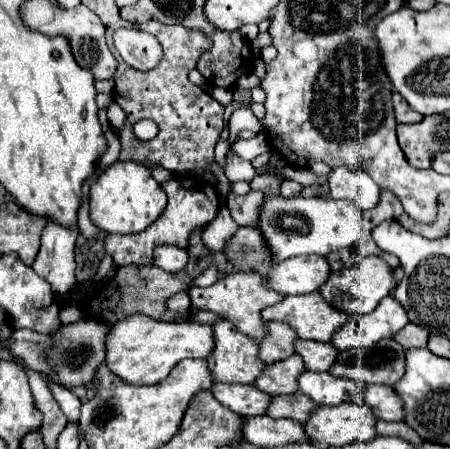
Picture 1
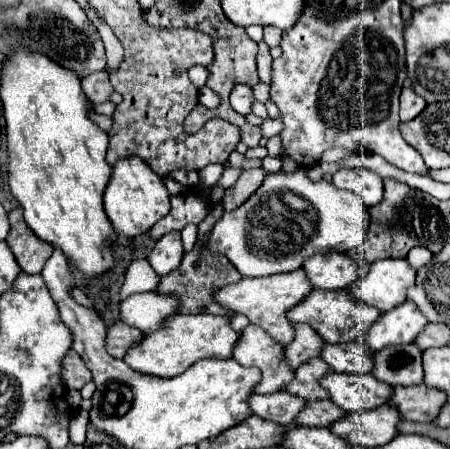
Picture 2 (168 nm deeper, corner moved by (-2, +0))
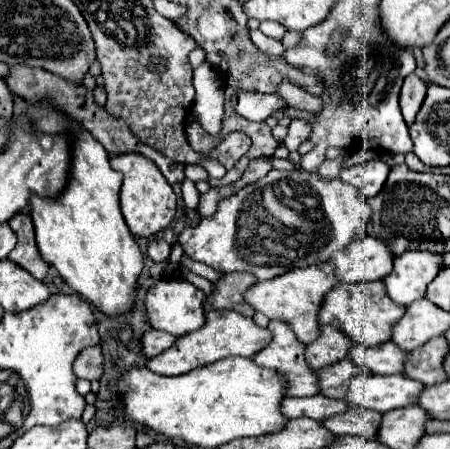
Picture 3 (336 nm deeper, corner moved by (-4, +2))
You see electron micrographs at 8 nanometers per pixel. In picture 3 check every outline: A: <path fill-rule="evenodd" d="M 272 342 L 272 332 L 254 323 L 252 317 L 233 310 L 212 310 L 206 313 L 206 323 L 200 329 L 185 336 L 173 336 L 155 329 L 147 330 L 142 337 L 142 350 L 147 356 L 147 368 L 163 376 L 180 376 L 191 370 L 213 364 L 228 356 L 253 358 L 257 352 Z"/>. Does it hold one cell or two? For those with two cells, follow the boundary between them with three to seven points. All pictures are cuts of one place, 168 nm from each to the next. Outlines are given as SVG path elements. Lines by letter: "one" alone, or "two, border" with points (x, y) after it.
A: two, border (177, 337), (170, 347), (149, 358)

